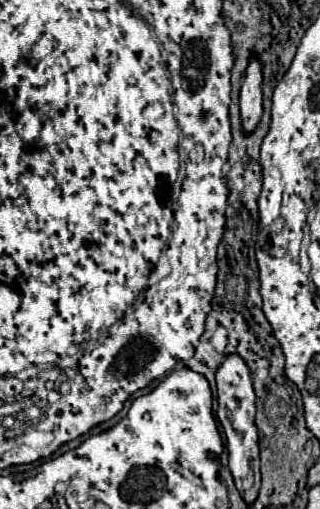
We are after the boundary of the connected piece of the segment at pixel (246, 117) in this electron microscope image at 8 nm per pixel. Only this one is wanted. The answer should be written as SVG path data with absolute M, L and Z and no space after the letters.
M252 54L250 66L246 70L246 78L240 90L240 118L244 134L254 132L262 116L262 72L258 56Z

